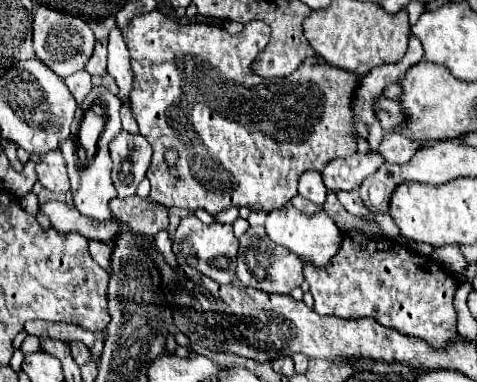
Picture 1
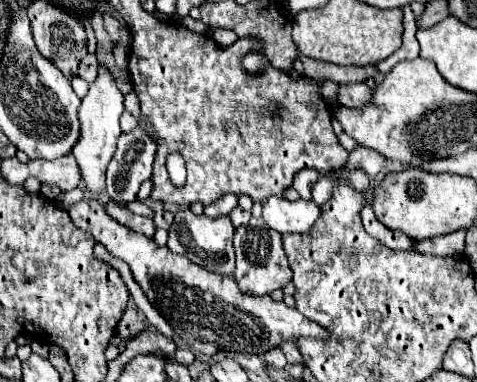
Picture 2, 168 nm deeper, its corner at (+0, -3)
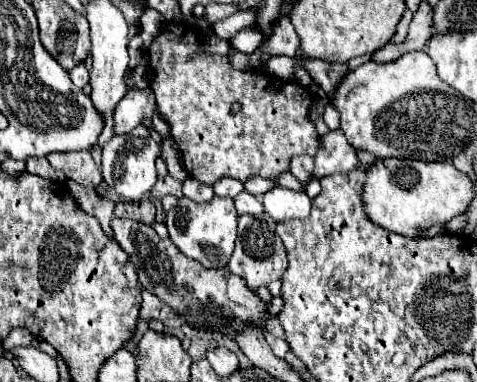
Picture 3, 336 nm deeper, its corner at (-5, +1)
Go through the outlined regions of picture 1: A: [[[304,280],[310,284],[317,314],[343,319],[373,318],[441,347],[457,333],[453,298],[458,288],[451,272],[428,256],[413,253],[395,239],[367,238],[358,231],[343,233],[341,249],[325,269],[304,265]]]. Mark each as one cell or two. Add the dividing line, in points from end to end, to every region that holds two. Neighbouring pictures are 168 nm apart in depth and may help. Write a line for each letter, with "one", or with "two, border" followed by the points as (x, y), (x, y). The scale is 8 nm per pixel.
A: one

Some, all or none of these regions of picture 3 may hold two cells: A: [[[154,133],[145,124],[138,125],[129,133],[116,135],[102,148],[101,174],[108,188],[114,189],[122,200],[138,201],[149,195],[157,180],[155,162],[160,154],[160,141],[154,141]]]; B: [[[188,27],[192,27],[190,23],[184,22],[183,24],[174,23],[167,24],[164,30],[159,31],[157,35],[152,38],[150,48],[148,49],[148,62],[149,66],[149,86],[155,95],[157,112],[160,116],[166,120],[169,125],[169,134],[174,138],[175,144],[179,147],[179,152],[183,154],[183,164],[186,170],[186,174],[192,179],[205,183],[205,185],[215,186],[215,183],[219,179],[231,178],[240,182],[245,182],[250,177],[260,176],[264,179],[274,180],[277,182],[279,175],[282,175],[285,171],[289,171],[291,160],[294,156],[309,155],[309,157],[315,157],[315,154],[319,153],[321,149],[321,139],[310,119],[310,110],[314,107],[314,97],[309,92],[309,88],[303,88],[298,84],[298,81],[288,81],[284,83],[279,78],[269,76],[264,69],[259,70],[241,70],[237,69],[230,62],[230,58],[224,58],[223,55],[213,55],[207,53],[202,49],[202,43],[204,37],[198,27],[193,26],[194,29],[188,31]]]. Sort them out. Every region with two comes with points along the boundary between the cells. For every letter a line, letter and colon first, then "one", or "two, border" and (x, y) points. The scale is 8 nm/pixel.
A: one
B: one

